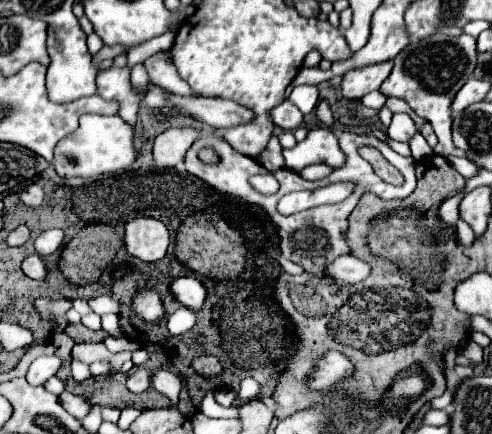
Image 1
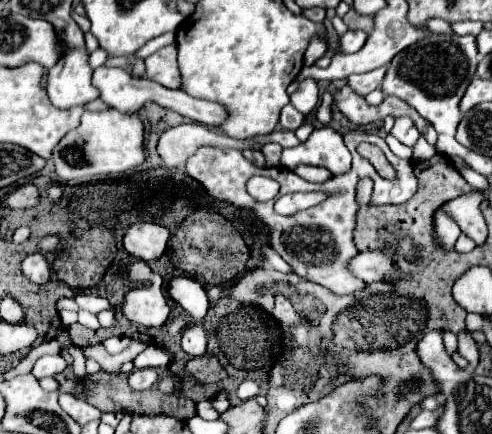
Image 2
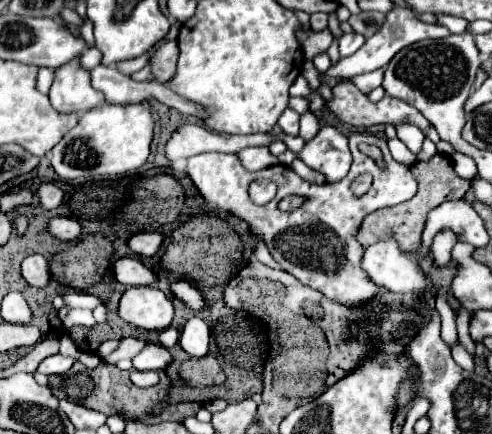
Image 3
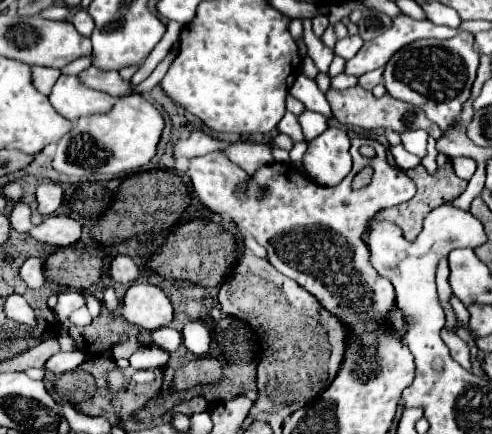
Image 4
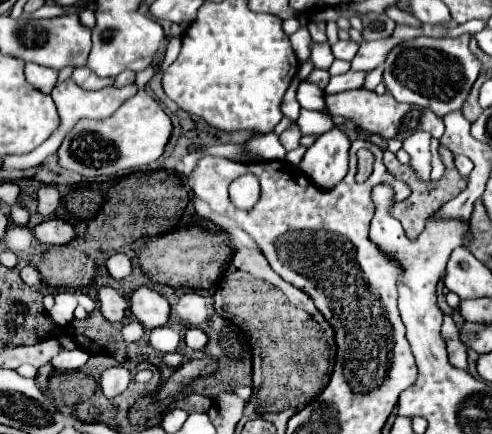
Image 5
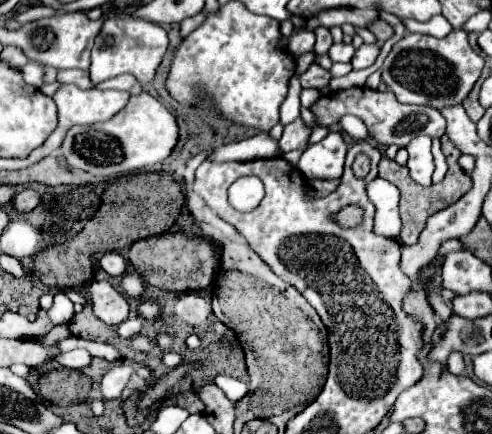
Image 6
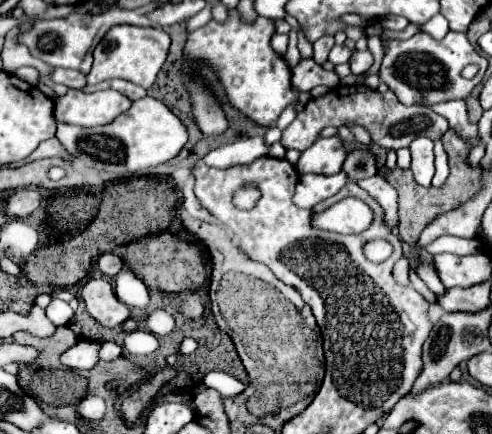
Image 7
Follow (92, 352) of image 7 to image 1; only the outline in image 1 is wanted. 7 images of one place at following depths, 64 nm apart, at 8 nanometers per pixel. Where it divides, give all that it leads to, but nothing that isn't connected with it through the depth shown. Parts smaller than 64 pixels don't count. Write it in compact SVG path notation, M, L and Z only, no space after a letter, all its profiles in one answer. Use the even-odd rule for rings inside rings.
M40 356L34 360L34 364L30 366L26 378L30 384L44 384L50 376L54 376L62 366L62 360L58 356Z

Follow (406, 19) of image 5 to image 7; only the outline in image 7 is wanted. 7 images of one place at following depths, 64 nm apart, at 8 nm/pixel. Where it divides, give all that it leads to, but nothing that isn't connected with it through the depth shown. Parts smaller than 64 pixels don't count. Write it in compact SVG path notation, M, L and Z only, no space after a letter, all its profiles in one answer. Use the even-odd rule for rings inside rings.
M439 13L421 25L421 30L440 40L449 32L450 28L448 21Z

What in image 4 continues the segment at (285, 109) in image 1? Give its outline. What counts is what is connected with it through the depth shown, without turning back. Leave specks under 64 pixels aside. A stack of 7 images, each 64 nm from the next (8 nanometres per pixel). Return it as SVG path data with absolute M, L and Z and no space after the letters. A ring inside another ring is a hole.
M290 112L284 114L284 118L278 122L278 132L284 132L288 136L292 136L294 142L302 142L305 140L302 130L300 130L300 124L298 124L298 118Z

